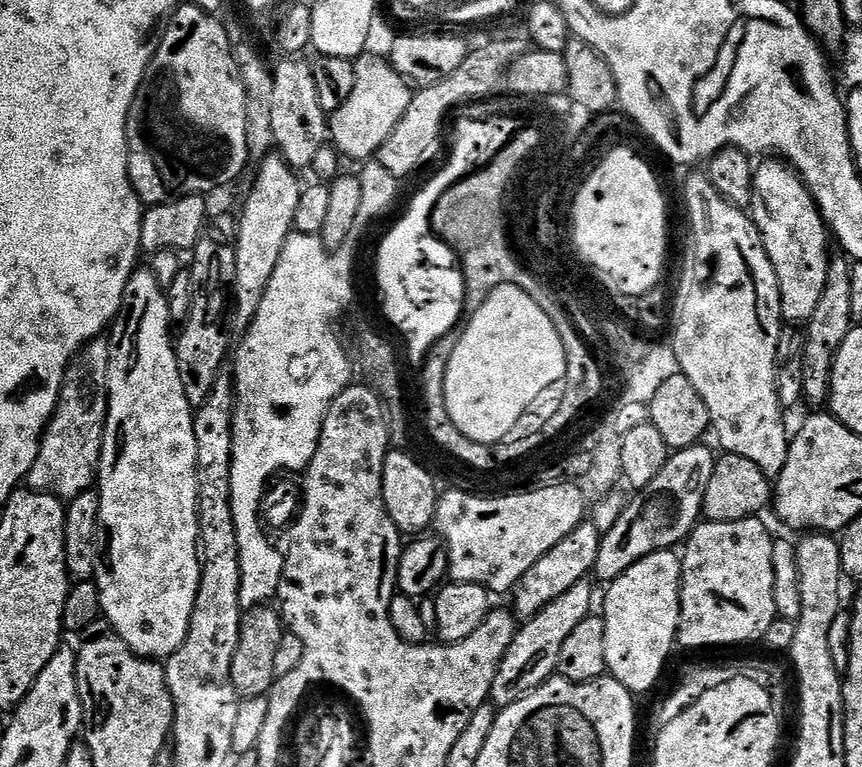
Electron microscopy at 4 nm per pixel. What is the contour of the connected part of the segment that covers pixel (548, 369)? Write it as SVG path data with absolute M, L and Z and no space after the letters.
M503 284L490 292L486 302L478 306L474 315L467 317L466 323L468 325L463 325L460 341L458 346L454 346L454 354L450 354L450 366L446 370L446 410L454 426L458 426L466 438L476 444L484 445L488 440L496 443L496 436L504 436L504 432L512 428L512 420L520 416L524 404L564 372L566 350L562 338L556 340L558 332L552 332L554 322L542 314L538 302L534 302L526 290L518 290L518 286L513 284Z

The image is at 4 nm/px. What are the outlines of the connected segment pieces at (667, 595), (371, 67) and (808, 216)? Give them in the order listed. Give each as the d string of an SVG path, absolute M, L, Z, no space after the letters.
M657 551L649 554L638 562L634 562L626 574L622 574L616 580L611 581L607 585L608 593L604 596L604 609L602 615L604 617L604 625L606 626L606 666L608 667L607 675L618 681L622 686L626 686L628 691L633 694L639 692L648 692L660 680L660 675L664 672L664 663L668 660L668 655L672 652L672 644L677 643L676 631L680 629L680 565L682 563L681 557L675 551Z
M365 54L354 61L354 90L350 98L342 102L338 111L330 116L330 144L341 157L352 160L368 160L379 153L382 142L394 134L394 126L406 114L414 88L409 81L396 73L391 59Z
M768 158L760 163L752 174L750 215L776 271L781 317L788 322L806 322L818 307L822 290L826 290L830 233L800 173L780 158Z

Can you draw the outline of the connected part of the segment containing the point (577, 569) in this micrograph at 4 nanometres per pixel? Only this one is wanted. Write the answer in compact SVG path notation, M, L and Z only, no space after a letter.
M585 522L579 524L570 534L566 534L566 538L558 542L554 550L542 554L542 558L538 558L538 562L534 562L534 566L530 566L526 574L522 574L520 581L511 590L510 599L513 604L511 607L515 615L527 618L538 614L554 598L558 598L559 594L564 594L566 590L570 590L571 586L585 579L595 566L601 535L601 532L591 522Z

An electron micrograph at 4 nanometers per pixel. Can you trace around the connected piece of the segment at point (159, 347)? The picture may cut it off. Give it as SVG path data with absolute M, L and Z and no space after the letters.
M137 270L126 282L124 301L120 313L110 325L110 339L108 340L108 417L104 423L104 441L100 455L98 469L98 495L100 509L98 510L98 526L96 527L96 574L94 583L100 595L100 611L107 627L130 646L136 655L157 662L167 661L188 633L190 614L194 610L194 602L200 585L200 535L198 534L198 516L196 502L198 490L194 482L194 462L198 448L194 442L194 422L192 421L194 409L190 402L186 402L186 394L182 390L182 378L176 361L176 349L173 337L168 337L168 300L165 289L158 286L150 270Z

